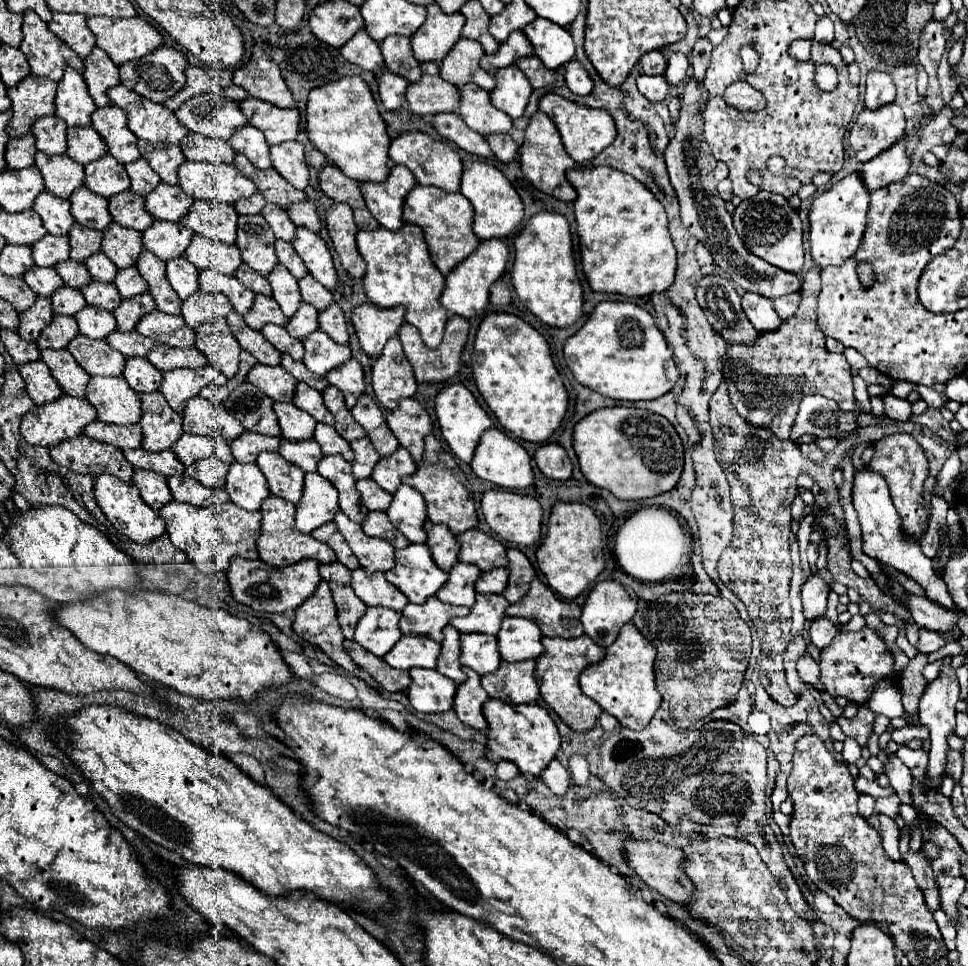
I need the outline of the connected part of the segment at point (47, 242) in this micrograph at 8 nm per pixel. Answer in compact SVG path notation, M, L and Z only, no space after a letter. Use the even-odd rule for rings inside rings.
M46 234L32 246L32 256L36 266L56 266L58 262L64 262L68 254L70 254L68 236Z

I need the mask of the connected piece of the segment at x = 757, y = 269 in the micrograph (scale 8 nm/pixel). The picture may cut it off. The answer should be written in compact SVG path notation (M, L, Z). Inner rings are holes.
M690 78L684 84L684 92L680 96L680 118L676 122L676 132L666 148L666 168L672 182L672 188L676 190L678 202L680 202L680 218L682 224L688 228L688 232L698 238L712 254L714 264L720 266L724 272L732 276L732 280L742 286L746 292L754 292L760 296L766 296L770 300L798 292L800 280L796 274L786 274L784 270L778 270L776 266L760 260L758 256L750 254L748 248L740 242L740 236L736 234L732 226L732 216L724 206L724 200L716 192L716 178L712 176L716 168L716 158L708 150L708 144L702 136L702 118L704 106L708 102L708 90L704 90L704 82Z

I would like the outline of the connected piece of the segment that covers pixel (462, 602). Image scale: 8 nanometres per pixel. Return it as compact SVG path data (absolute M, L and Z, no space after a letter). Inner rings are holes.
M456 562L448 574L448 582L436 592L436 596L446 602L446 604L456 604L456 606L472 606L474 604L474 582L480 576L480 568L466 564L466 562Z

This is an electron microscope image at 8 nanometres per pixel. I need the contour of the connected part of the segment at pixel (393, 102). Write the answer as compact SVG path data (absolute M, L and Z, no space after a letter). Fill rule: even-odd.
M384 72L378 80L378 94L380 94L380 102L384 104L386 110L396 110L406 102L406 88L408 88L408 80L400 78L398 74L392 72Z

